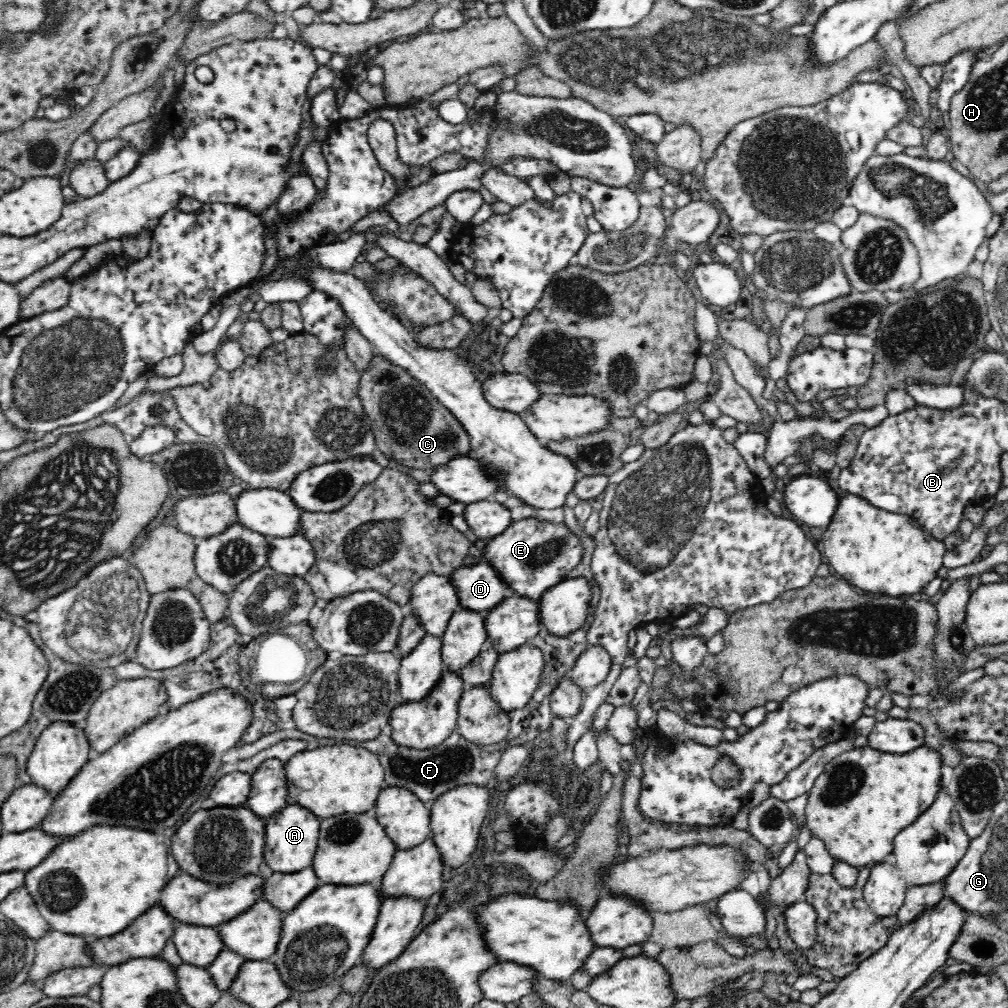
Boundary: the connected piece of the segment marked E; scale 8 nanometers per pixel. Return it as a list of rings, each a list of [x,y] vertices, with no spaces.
[[[530,516],[513,522],[500,536],[492,538],[483,548],[483,556],[510,583],[514,595],[540,599],[549,588],[560,584],[568,577],[568,572],[580,564],[584,548],[582,539],[564,522],[554,524],[550,520]]]

